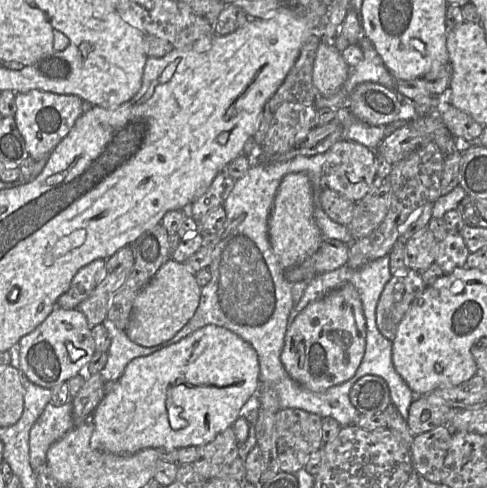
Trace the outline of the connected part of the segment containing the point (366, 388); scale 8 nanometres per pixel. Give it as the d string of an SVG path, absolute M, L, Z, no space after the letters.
M376 375L361 377L350 390L350 400L362 415L382 413L392 403L386 381Z

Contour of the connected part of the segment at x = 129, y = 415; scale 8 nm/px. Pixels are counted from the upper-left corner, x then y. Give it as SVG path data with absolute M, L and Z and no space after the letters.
M206 325L148 356L134 358L118 380L106 383L106 392L90 417L94 426L90 445L116 455L147 448L203 446L233 426L242 407L257 392L259 373L257 352L248 342L224 327Z

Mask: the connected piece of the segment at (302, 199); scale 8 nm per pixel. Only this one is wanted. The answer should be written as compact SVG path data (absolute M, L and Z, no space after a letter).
M290 173L283 177L276 192L268 220L271 247L284 269L301 265L320 249L324 238L314 219L313 190L304 173Z

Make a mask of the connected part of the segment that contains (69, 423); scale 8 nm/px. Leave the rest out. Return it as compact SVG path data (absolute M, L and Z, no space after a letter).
M70 401L62 406L55 406L51 402L45 406L29 434L29 462L34 471L46 464L49 447L74 426Z

